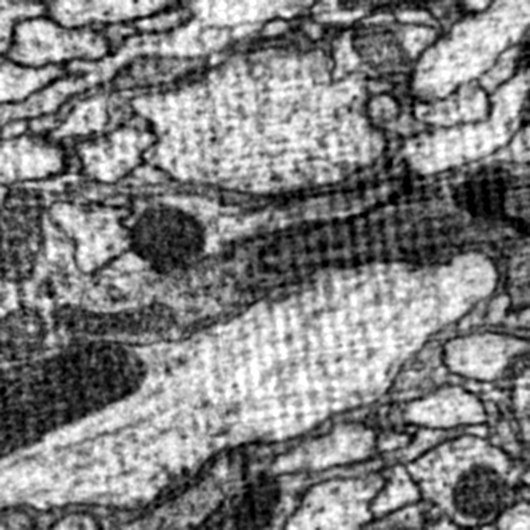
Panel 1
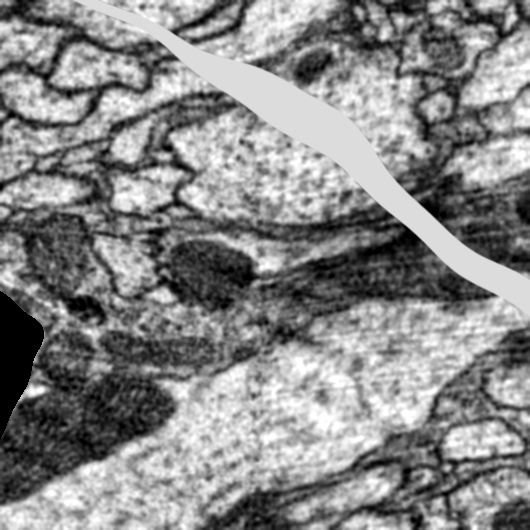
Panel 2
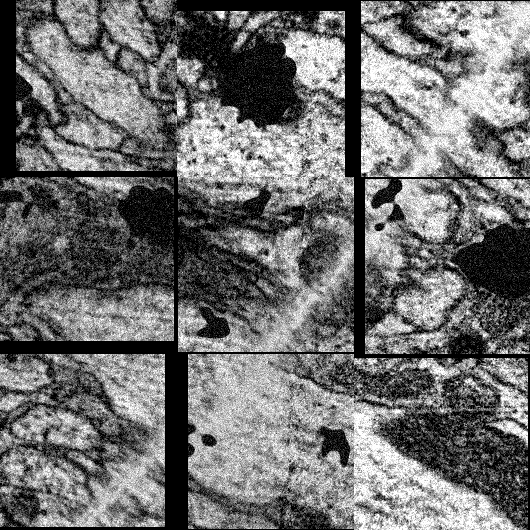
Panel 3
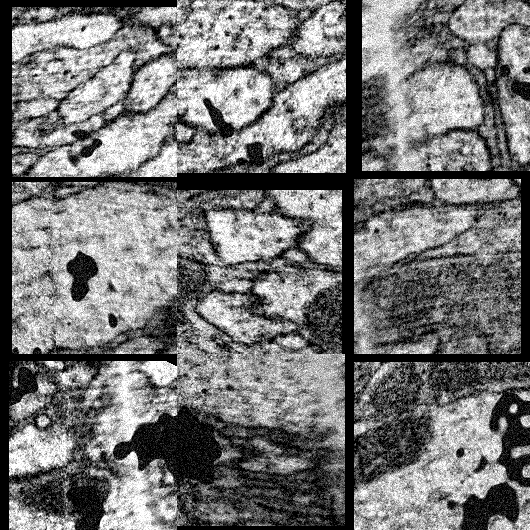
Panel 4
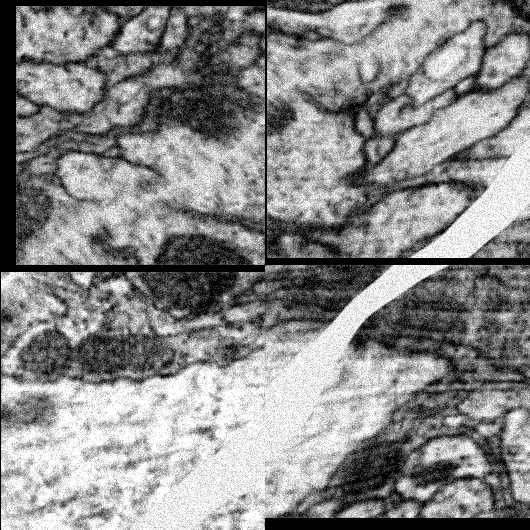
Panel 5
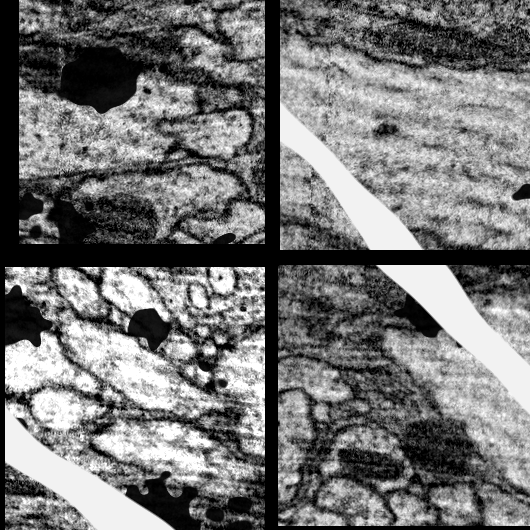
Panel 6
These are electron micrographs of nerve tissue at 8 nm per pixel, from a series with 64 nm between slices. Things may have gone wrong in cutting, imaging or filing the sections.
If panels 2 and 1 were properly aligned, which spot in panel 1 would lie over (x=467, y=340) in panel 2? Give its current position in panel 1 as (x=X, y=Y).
(x=426, y=307)

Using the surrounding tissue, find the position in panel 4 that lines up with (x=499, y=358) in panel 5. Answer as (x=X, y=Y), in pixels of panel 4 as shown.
(x=463, y=337)

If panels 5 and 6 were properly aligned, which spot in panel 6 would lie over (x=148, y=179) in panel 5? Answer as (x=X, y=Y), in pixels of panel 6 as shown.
(x=162, y=133)

